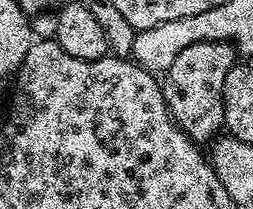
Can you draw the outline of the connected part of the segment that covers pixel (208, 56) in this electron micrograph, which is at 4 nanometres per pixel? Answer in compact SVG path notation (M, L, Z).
M225 41L197 43L193 47L185 47L177 59L167 68L161 77L163 98L167 111L175 120L175 124L196 143L214 142L217 134L224 128L222 106L222 84L226 72L237 63L237 50L234 45Z

